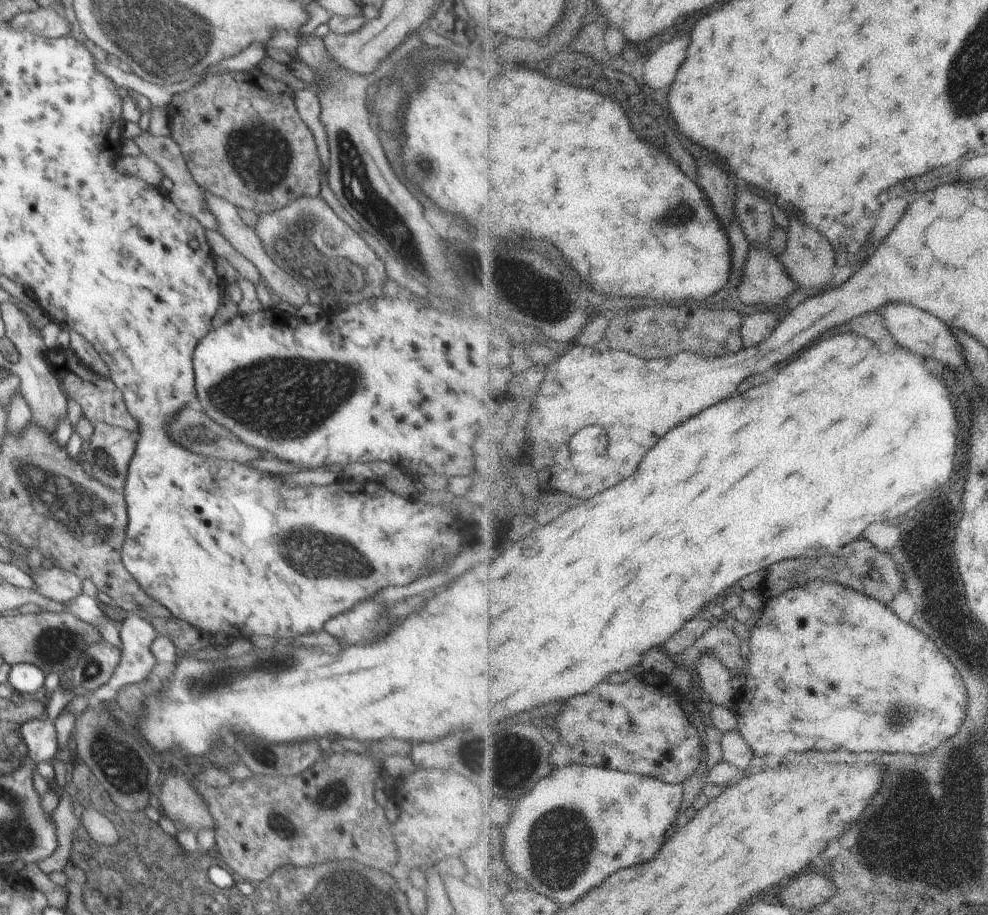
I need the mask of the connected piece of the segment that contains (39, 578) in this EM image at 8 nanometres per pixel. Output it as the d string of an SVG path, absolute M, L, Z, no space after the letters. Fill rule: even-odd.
M24 562L24 572L30 574L36 584L36 590L54 602L62 603L75 600L80 594L83 594L83 581L78 574L62 568L62 566L53 566L49 570L41 567L34 573L30 573L26 562Z

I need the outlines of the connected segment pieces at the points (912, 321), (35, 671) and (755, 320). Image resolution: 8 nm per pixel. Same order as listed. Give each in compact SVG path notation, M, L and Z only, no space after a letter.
M892 303L879 314L887 318L887 324L890 324L890 332L900 340L900 344L904 344L906 348L920 352L922 356L926 356L926 360L936 358L943 364L946 364L952 372L964 376L964 372L969 370L966 366L966 359L962 354L962 346L958 344L957 338L952 336L952 332L948 330L948 326L939 320L938 316L922 310L910 303Z
M17 663L12 665L8 673L8 685L16 692L24 695L42 696L45 674L34 664Z
M772 311L748 315L743 324L743 348L749 349L767 341L781 325L777 314Z

